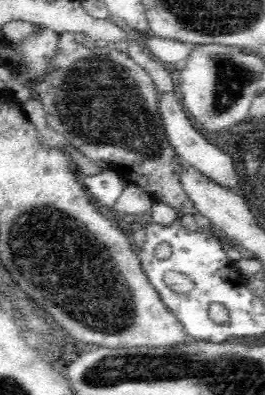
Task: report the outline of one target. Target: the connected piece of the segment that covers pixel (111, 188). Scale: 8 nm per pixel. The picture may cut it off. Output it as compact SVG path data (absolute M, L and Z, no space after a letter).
M113 169L99 170L97 175L83 176L83 188L97 208L105 208L121 217L115 211L115 203L125 186L118 177Z

